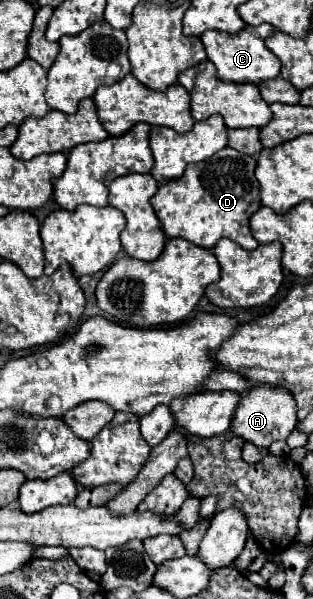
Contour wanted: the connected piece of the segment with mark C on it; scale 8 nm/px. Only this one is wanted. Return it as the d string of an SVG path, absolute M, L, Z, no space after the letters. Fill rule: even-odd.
M259 24L259 26L245 26L237 34L221 32L221 30L207 30L201 36L201 42L205 46L207 58L215 64L217 76L227 82L251 82L259 84L261 80L275 78L281 72L281 62L271 50L265 46L265 38L271 36L275 28L271 24Z

